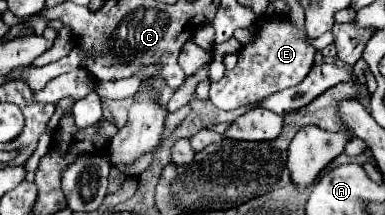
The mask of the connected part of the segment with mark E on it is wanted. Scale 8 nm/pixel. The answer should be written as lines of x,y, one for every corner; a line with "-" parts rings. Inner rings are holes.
262,17
256,39
240,49
238,63
232,71
226,71
218,83
210,87
210,101
218,109
238,109
254,105
268,95
298,85
314,65
316,49
306,43
306,31
298,31
288,17

